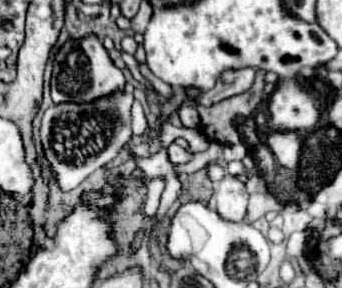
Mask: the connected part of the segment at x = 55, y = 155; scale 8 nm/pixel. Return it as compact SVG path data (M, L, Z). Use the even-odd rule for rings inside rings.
M113 93L107 99L85 105L61 103L45 111L41 121L41 143L63 191L75 189L95 169L109 163L131 139L131 103L125 101L125 95L129 93Z

